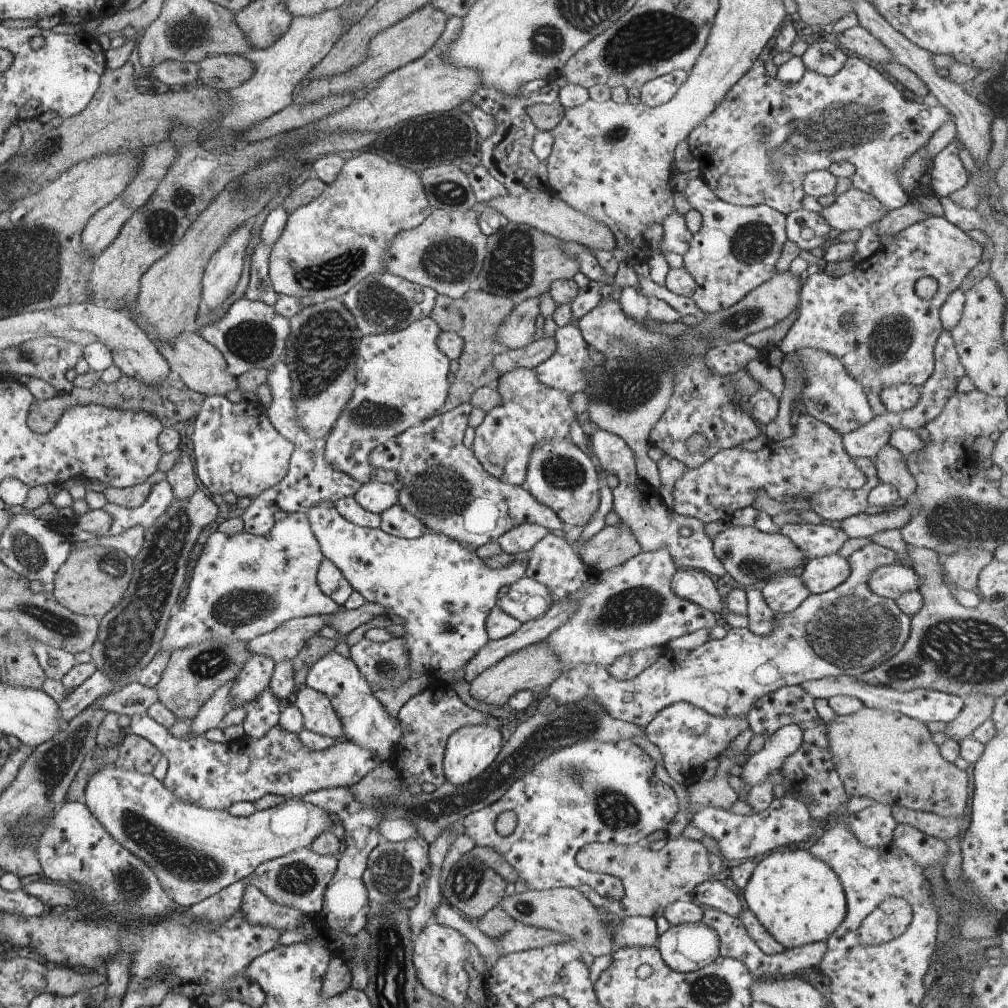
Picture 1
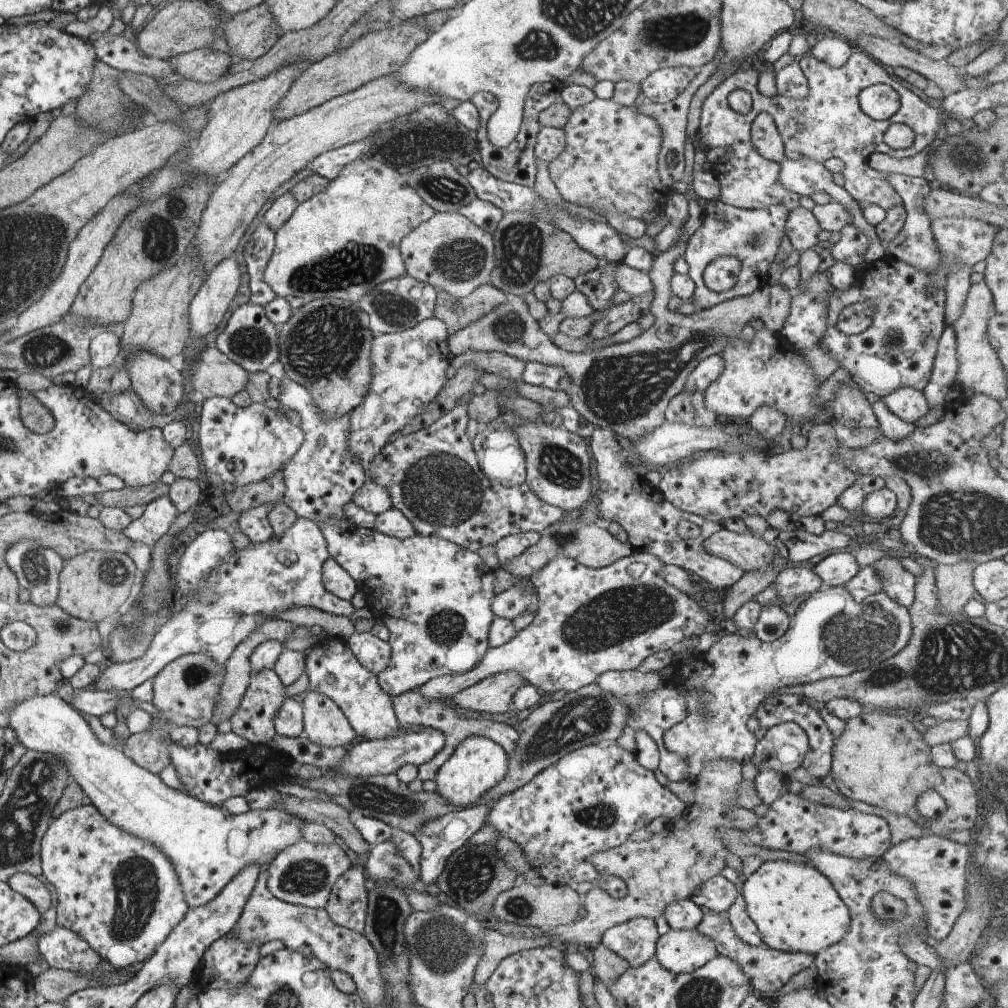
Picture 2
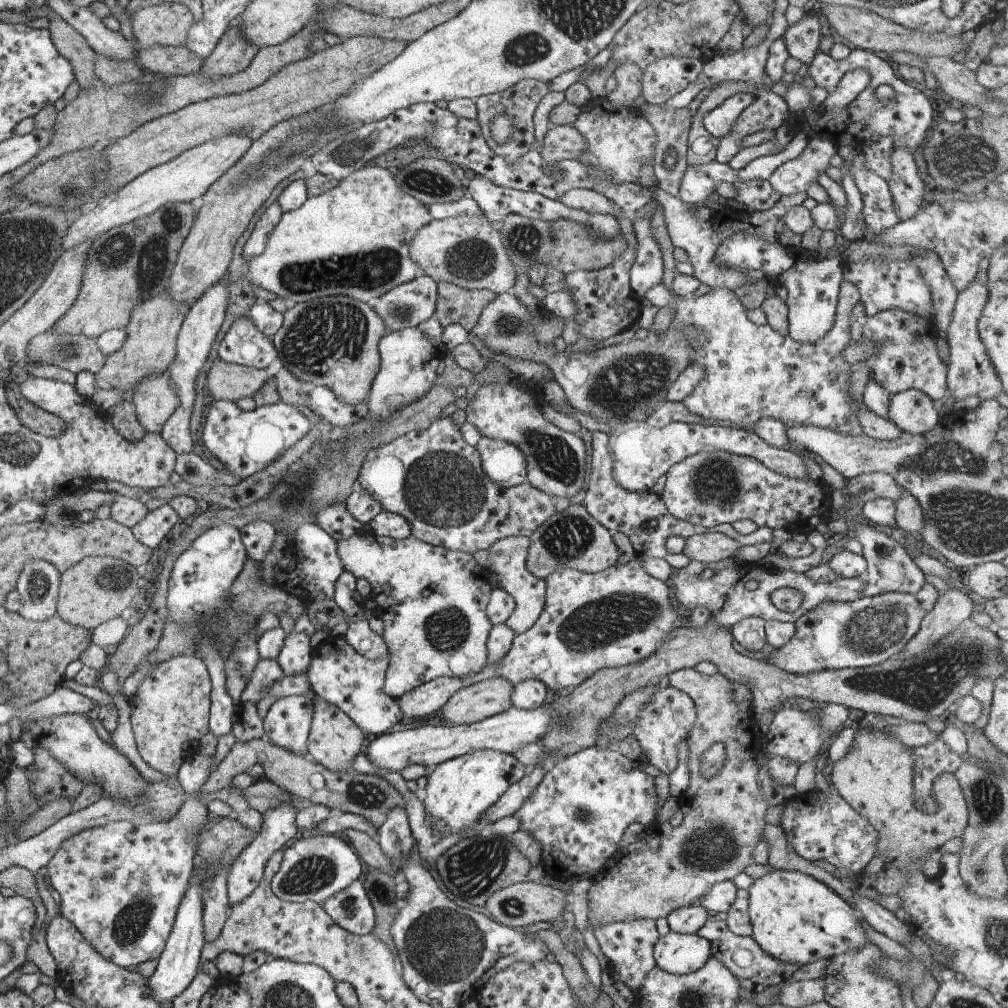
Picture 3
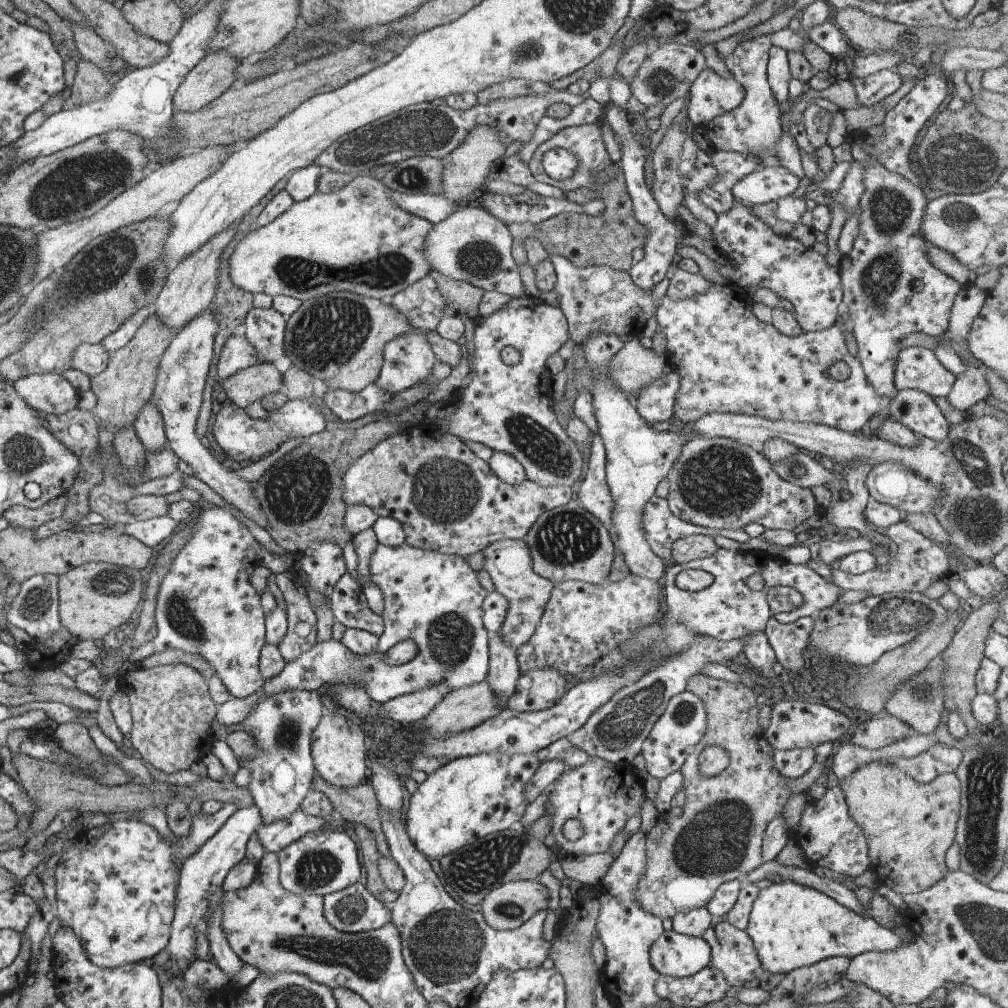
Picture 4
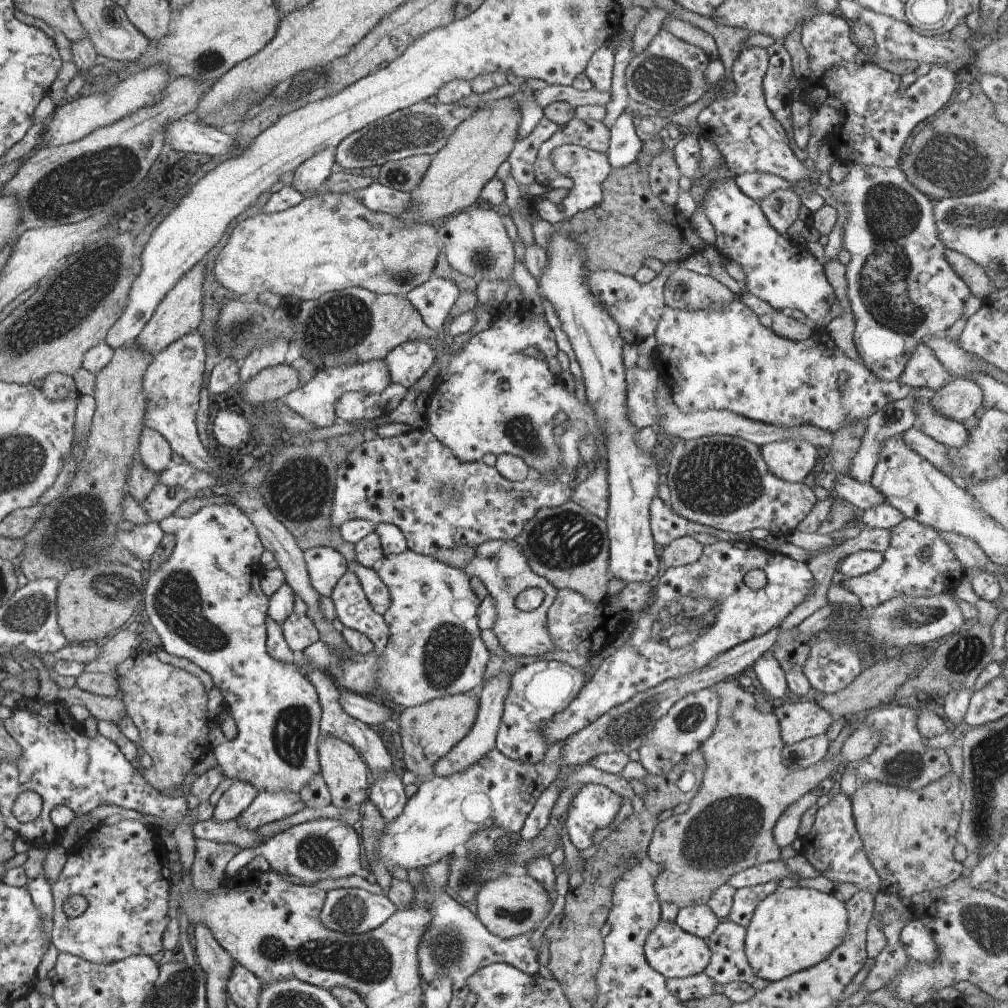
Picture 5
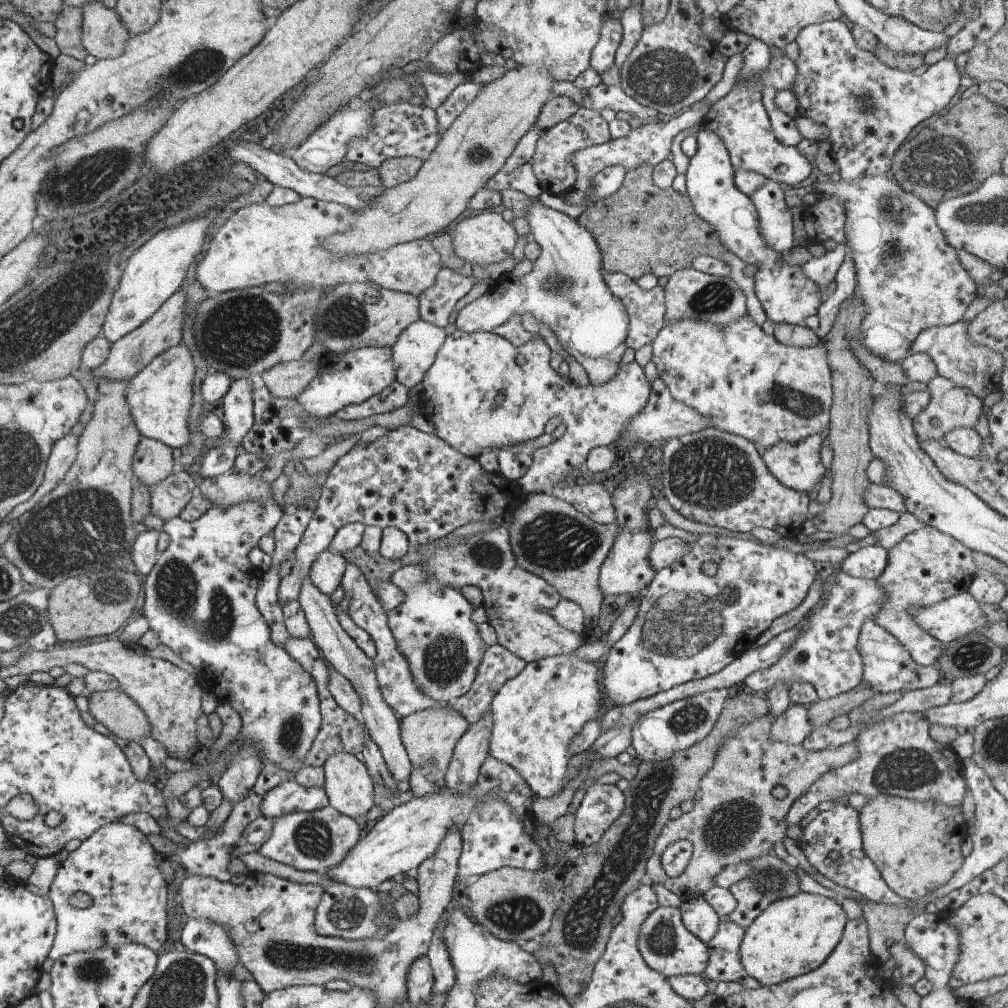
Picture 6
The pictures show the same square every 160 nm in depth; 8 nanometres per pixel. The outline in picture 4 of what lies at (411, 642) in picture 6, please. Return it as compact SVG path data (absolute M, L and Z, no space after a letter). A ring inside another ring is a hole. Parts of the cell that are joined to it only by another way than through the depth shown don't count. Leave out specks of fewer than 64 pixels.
M404 542L400 546L390 547L378 544L378 548L372 554L370 560L371 578L380 586L384 594L384 610L381 618L384 620L384 632L379 637L376 652L370 656L361 656L352 653L341 642L331 639L327 642L317 642L308 652L300 654L296 660L288 662L281 674L278 674L252 696L248 698L230 698L220 706L216 722L229 729L237 728L242 720L248 716L252 708L260 702L260 698L280 694L284 690L310 690L323 691L330 684L354 684L358 688L364 688L368 698L372 698L378 704L386 703L394 698L402 697L418 690L423 690L431 685L447 685L451 691L466 686L483 682L489 672L489 639L486 628L482 622L482 606L488 592L480 586L477 572L470 568L470 564L464 557L440 552L426 552L420 548L412 548ZM412 640L416 642L418 650L410 662L402 665L390 666L384 662L386 652L400 642Z

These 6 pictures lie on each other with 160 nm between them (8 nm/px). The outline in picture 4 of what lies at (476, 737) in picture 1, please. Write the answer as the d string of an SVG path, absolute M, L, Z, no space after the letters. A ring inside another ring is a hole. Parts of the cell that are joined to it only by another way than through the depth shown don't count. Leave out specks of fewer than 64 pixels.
M479 753L476 755L471 755L468 757L461 757L452 761L445 762L441 768L438 768L436 772L430 774L420 786L418 786L418 790L416 793L410 798L410 806L409 812L406 816L405 822L407 823L406 830L408 831L409 838L411 842L415 845L415 848L425 857L430 857L430 859L439 860L441 857L447 856L468 844L474 843L477 839L483 838L484 836L504 831L510 829L510 826L514 824L514 822L519 822L525 810L527 809L528 803L525 802L525 793L524 788L526 784L529 782L529 779L536 773L538 766L541 764L541 761L538 761L538 757L535 754L501 754L501 753Z

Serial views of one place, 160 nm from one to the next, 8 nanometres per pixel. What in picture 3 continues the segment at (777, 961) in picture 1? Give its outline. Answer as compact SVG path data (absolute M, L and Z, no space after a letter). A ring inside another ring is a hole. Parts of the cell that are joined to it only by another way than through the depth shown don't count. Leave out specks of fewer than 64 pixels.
M723 917L708 920L704 927L697 933L711 945L711 957L724 964L736 978L750 992L758 993L770 986L782 985L793 978L794 972L802 966L776 960L768 956L760 946L748 936L733 934L726 925Z

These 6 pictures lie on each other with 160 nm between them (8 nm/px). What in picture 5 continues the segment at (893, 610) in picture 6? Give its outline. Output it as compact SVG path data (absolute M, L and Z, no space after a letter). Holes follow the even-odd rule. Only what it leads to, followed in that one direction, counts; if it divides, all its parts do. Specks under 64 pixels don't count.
M910 519L891 530L892 540L882 553L882 565L864 576L848 580L848 588L860 599L864 609L872 610L898 595L934 597L959 586L966 570L938 531Z

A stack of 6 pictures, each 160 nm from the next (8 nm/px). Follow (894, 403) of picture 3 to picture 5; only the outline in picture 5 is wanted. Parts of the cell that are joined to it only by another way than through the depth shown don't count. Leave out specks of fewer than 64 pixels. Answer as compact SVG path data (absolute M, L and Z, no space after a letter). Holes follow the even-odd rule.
M917 400L916 425L927 436L946 448L962 448L968 442L968 430L964 424L938 414L928 400Z

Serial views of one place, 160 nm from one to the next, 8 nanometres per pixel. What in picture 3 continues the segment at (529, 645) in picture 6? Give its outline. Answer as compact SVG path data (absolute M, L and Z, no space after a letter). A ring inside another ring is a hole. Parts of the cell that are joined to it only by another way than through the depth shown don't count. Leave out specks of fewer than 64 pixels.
M524 536L501 539L489 549L489 560L492 564L490 574L493 579L498 579L502 583L501 589L510 594L515 603L514 611L505 623L515 636L520 636L530 630L536 624L536 620L540 618L545 606L546 582L538 579L526 568L529 549L530 540Z

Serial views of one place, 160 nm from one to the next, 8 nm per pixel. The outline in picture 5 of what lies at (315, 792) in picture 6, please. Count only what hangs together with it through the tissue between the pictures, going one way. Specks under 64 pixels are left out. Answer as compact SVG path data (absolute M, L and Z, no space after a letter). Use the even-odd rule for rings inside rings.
M260 792L236 820L250 831L294 815L306 808L306 800L298 792Z

